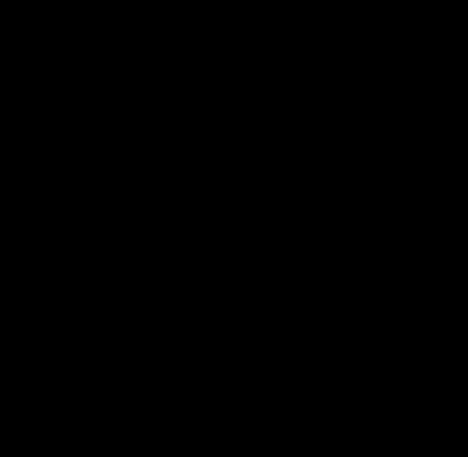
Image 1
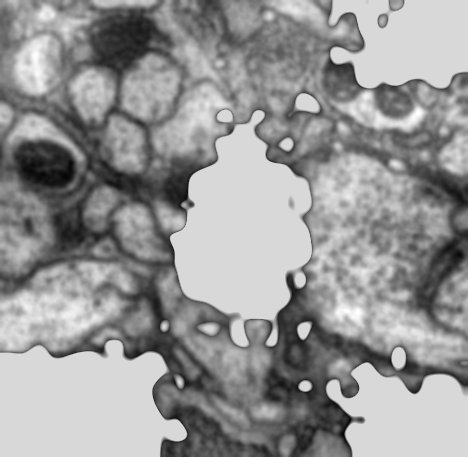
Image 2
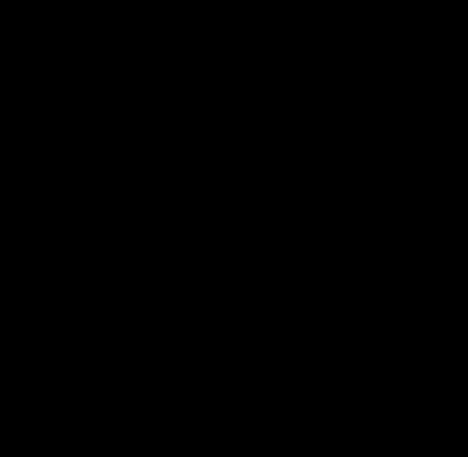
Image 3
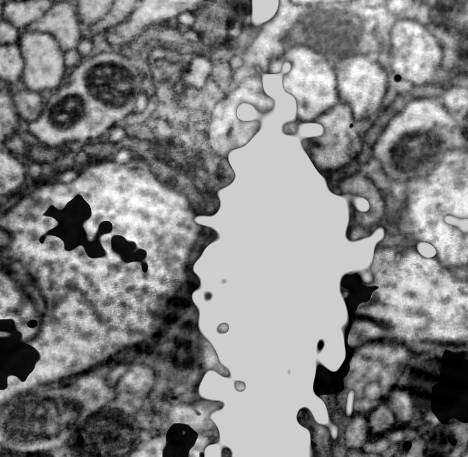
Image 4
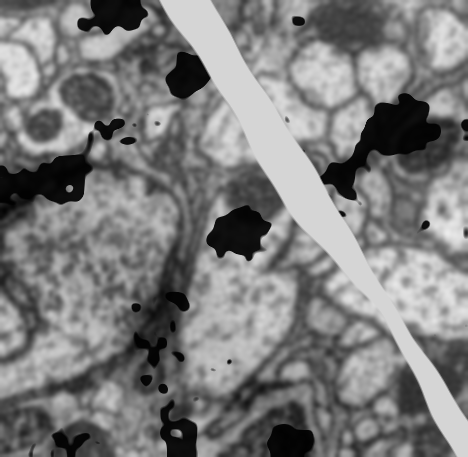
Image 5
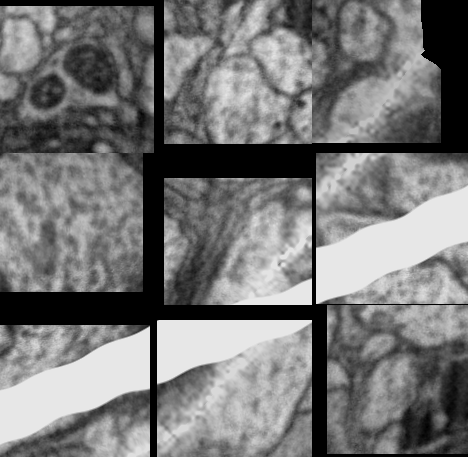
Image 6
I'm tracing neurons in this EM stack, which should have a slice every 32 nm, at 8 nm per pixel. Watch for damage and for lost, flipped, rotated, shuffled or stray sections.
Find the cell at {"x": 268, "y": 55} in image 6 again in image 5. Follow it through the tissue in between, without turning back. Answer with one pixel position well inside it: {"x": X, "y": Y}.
{"x": 323, "y": 72}

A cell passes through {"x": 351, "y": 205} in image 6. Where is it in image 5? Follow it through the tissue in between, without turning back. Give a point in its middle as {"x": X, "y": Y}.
{"x": 373, "y": 233}

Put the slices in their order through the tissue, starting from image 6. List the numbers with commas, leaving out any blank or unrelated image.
6, 4, 2, 5

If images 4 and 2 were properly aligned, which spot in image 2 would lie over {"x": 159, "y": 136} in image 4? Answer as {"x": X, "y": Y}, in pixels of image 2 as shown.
{"x": 301, "y": 131}

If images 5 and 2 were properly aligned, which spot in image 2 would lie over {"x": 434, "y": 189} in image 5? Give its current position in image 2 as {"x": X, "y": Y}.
{"x": 34, "y": 205}

